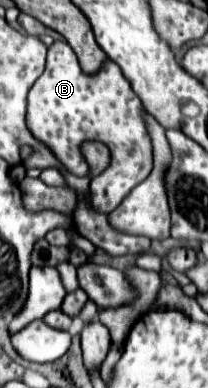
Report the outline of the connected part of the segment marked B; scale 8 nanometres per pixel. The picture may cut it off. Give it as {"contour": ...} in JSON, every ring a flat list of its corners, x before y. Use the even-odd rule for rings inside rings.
{"contour":[[55,41,49,47,47,67,29,91,27,127,65,167,73,167,73,147,79,147,83,141,101,141,109,147,111,165,91,181,87,197,87,203,97,213,111,213,153,169,151,139,145,131,141,101,129,81,123,79,117,63,105,61,101,71,87,75,65,41]]}

